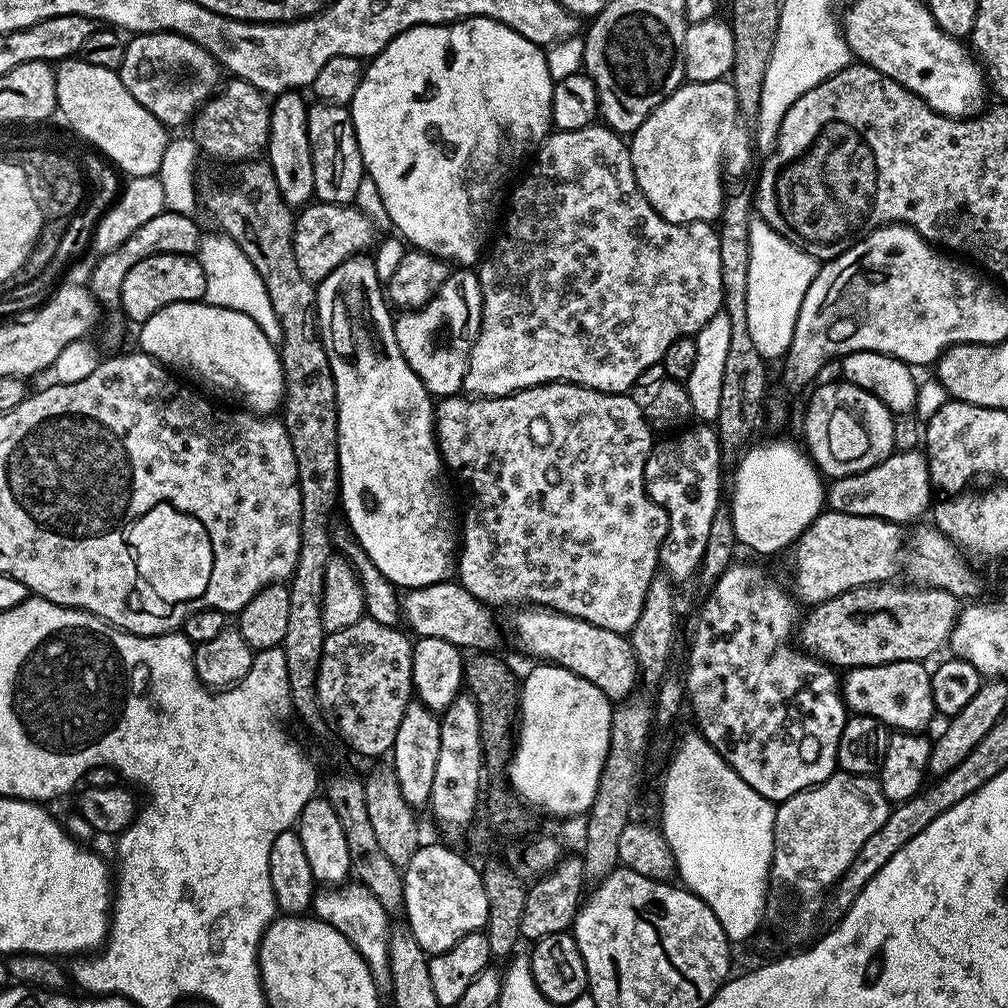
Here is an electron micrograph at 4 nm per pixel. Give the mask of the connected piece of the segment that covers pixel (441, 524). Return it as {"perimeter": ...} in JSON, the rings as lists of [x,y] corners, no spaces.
{"perimeter":[[[361,254],[351,256],[346,262],[342,262],[330,274],[326,274],[324,280],[316,284],[316,313],[320,323],[320,337],[324,343],[324,349],[330,362],[330,370],[334,374],[334,390],[336,391],[336,409],[338,410],[338,458],[340,459],[340,498],[339,507],[344,508],[346,527],[355,536],[357,542],[366,550],[370,562],[382,570],[382,574],[389,582],[396,585],[397,589],[421,588],[437,584],[449,579],[451,570],[458,560],[458,508],[452,505],[452,496],[444,485],[446,469],[444,459],[440,457],[440,447],[436,445],[436,429],[434,427],[434,400],[426,390],[426,386],[410,370],[406,358],[396,341],[394,316],[390,311],[390,305],[386,299],[382,281],[376,273],[376,261],[371,255]]]}

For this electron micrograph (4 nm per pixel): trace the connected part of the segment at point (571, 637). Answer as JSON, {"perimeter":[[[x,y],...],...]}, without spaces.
{"perimeter":[[[520,606],[513,612],[516,613],[512,616],[512,632],[522,651],[586,678],[586,682],[598,686],[613,702],[623,702],[635,693],[632,691],[638,685],[638,669],[631,639],[625,633],[594,626],[582,618],[567,616],[552,608]]]}

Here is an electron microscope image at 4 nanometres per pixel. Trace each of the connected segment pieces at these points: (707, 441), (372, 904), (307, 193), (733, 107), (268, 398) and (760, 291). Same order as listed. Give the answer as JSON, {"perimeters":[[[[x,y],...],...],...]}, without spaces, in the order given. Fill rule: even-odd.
{"perimeters":[[[[706,424],[696,427],[662,442],[657,441],[648,453],[644,471],[646,494],[668,515],[668,533],[660,547],[659,567],[673,582],[692,580],[700,571],[710,524],[722,505],[722,457],[717,431]]],[[[345,882],[339,886],[324,886],[317,891],[312,898],[311,911],[315,919],[326,922],[338,930],[358,950],[358,954],[368,963],[368,969],[377,989],[388,990],[392,986],[392,975],[390,974],[390,962],[388,961],[388,933],[390,931],[390,914],[366,890],[366,886],[355,882]]],[[[289,90],[275,97],[271,105],[272,128],[268,132],[266,157],[272,167],[271,179],[278,186],[280,197],[289,208],[296,210],[307,205],[314,196],[314,166],[312,165],[312,147],[308,141],[308,118],[300,112],[301,93]],[[297,119],[297,120],[296,120]]],[[[722,79],[705,84],[681,84],[646,117],[638,131],[631,133],[628,153],[634,166],[634,178],[640,193],[663,220],[671,224],[693,224],[699,220],[716,222],[721,219],[726,189],[720,181],[720,171],[725,168],[732,176],[742,175],[748,168],[748,159],[754,149],[749,129],[747,132],[744,126],[735,90],[727,79]]],[[[174,302],[158,310],[158,314],[154,314],[149,320],[143,321],[139,328],[139,351],[152,356],[173,373],[183,374],[193,385],[205,384],[208,388],[233,388],[244,399],[243,407],[253,414],[272,414],[275,413],[275,408],[277,411],[281,407],[284,398],[284,375],[277,345],[272,344],[270,338],[266,338],[262,329],[246,314],[229,308],[216,308],[207,302],[191,304]]],[[[756,218],[749,226],[749,278],[746,280],[746,319],[750,337],[758,348],[758,354],[768,362],[779,361],[788,355],[788,347],[794,338],[794,322],[798,318],[798,310],[802,310],[802,298],[806,298],[806,290],[810,290],[810,282],[814,282],[818,260],[815,260],[799,243],[778,234],[765,220]]]]}

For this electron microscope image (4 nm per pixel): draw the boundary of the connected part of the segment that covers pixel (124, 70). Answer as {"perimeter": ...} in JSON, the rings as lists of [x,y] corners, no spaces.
{"perimeter":[[[170,32],[138,34],[131,40],[124,49],[118,69],[120,81],[131,96],[140,105],[146,106],[165,126],[187,125],[206,98],[217,91],[216,79],[221,69],[216,57],[193,40]]]}

